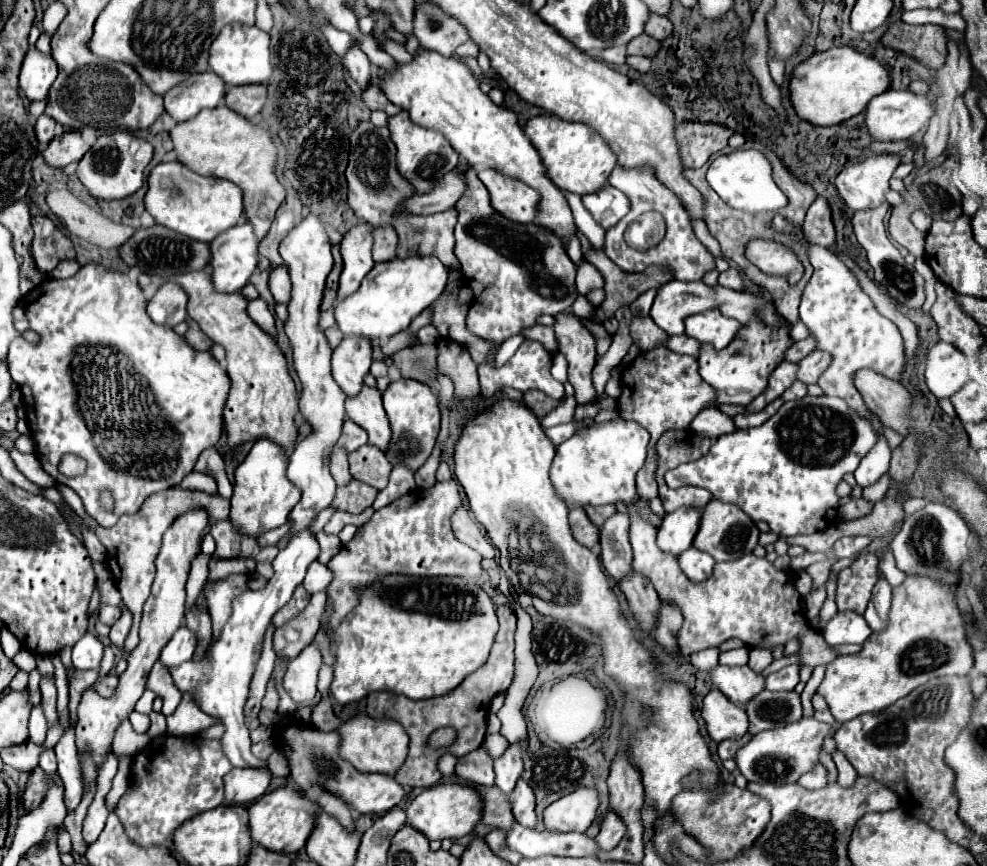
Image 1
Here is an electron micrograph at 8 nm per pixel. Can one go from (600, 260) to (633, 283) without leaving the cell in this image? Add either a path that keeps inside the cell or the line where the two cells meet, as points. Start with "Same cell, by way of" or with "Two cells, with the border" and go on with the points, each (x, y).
Same cell, by way of (615, 276)

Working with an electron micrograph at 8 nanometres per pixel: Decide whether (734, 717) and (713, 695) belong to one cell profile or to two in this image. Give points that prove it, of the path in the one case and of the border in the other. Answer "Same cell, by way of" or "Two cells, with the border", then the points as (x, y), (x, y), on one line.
Same cell, by way of (723, 709)

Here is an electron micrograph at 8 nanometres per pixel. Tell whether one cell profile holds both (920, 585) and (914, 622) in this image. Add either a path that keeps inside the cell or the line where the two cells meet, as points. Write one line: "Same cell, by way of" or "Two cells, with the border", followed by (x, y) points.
Same cell, by way of (923, 603)

